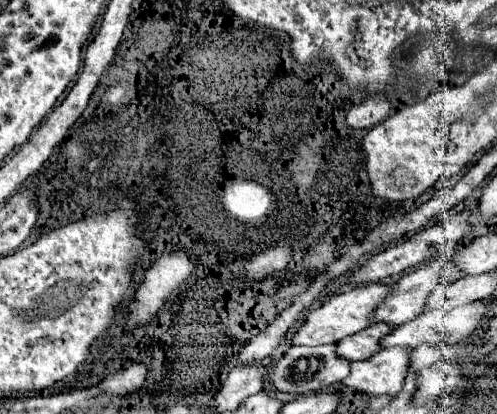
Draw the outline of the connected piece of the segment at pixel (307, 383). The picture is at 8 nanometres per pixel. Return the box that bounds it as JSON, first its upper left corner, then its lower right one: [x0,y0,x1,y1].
[270,344,350,394]

